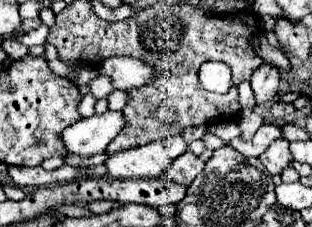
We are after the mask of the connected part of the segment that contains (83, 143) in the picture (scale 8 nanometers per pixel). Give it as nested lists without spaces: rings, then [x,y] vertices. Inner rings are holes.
[[[105,111],[103,115],[93,115],[77,121],[75,125],[67,127],[61,137],[69,153],[91,157],[95,153],[105,153],[107,145],[119,135],[125,125],[127,121],[123,113]]]

